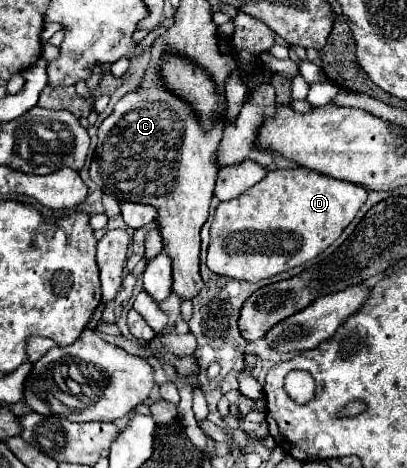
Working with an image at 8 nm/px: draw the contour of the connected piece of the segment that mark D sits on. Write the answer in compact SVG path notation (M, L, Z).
M297 167L297 169L275 169L265 175L259 183L243 191L239 197L221 201L215 209L215 217L211 223L211 243L207 253L209 271L225 277L233 277L239 281L261 281L273 277L291 267L303 265L323 253L353 221L357 211L367 199L367 191L361 185L341 181L329 175L321 175L313 169Z

